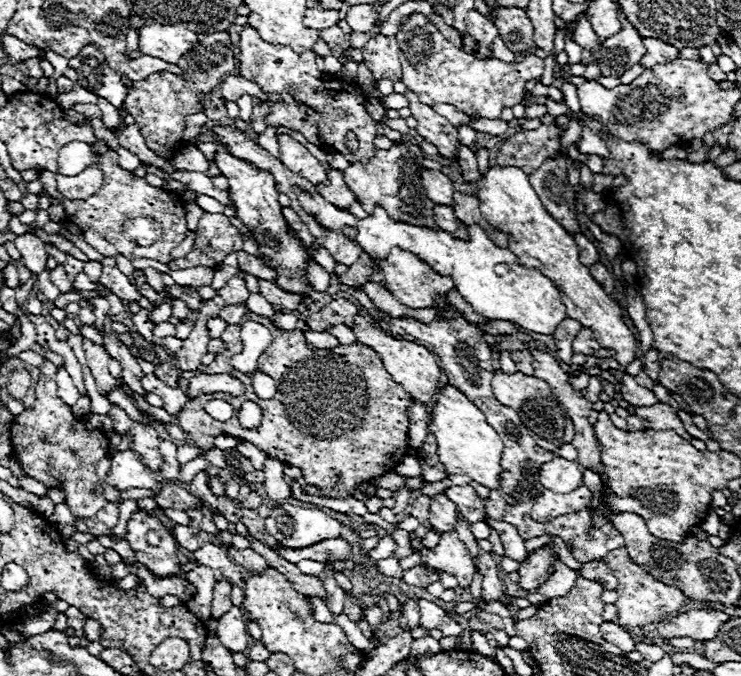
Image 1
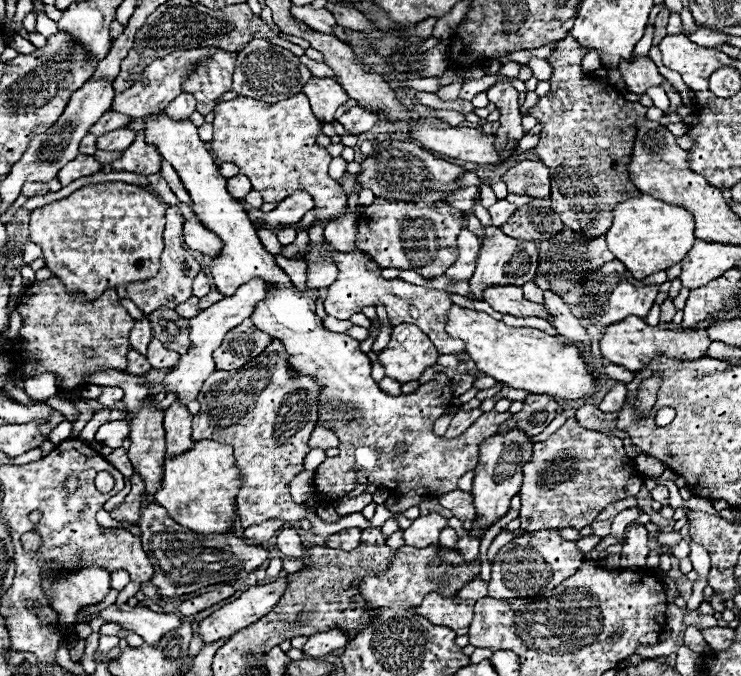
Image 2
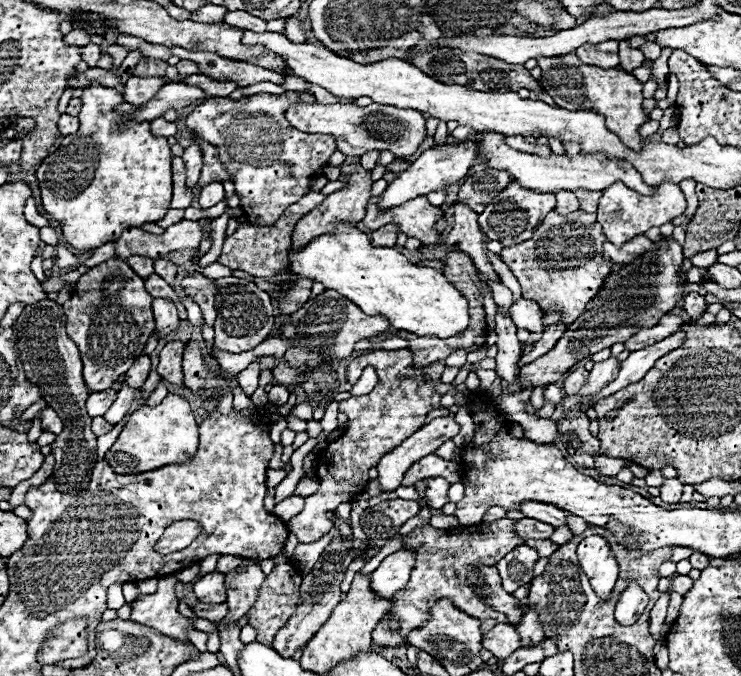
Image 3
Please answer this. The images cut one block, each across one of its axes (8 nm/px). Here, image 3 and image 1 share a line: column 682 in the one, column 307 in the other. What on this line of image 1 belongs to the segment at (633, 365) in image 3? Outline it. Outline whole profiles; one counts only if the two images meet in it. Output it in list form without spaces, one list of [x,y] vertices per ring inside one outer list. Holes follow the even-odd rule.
[[[312,330],[306,332],[306,342],[308,342],[312,348],[322,348],[322,350],[324,350],[324,348],[334,348],[334,346],[340,344],[336,336],[332,336],[332,334],[328,334],[328,332],[312,332]]]

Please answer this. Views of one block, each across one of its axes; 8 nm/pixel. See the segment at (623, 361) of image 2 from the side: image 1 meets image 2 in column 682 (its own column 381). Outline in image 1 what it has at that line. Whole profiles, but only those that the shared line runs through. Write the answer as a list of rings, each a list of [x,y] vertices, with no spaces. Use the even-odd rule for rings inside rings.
[[[356,316],[354,318],[354,326],[352,326],[356,340],[370,346],[372,350],[376,350],[380,354],[380,358],[386,364],[386,370],[392,374],[394,380],[398,380],[398,384],[402,384],[406,388],[406,392],[416,398],[422,404],[432,404],[432,396],[438,392],[438,384],[440,384],[440,368],[436,364],[436,356],[432,352],[428,352],[424,346],[418,346],[414,342],[408,340],[396,340],[392,336],[388,336],[370,316]]]

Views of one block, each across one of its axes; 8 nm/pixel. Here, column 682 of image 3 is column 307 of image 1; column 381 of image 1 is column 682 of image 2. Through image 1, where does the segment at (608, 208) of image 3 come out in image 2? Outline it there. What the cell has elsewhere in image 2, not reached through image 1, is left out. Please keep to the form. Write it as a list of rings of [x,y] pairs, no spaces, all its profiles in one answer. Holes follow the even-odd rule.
[[[650,194],[616,204],[612,226],[606,232],[608,250],[636,280],[644,280],[646,276],[668,270],[672,264],[680,262],[690,252],[694,240],[694,216],[688,210],[652,198]]]

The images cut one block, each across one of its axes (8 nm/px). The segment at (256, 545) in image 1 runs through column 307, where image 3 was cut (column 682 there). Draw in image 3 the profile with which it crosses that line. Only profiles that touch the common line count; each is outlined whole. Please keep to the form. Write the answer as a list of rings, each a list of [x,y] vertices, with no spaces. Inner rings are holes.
[[[678,574],[678,576],[674,576],[674,580],[672,580],[672,590],[674,592],[678,592],[678,594],[686,594],[690,588],[692,588],[692,578],[688,578],[688,576],[684,576],[684,574]]]

